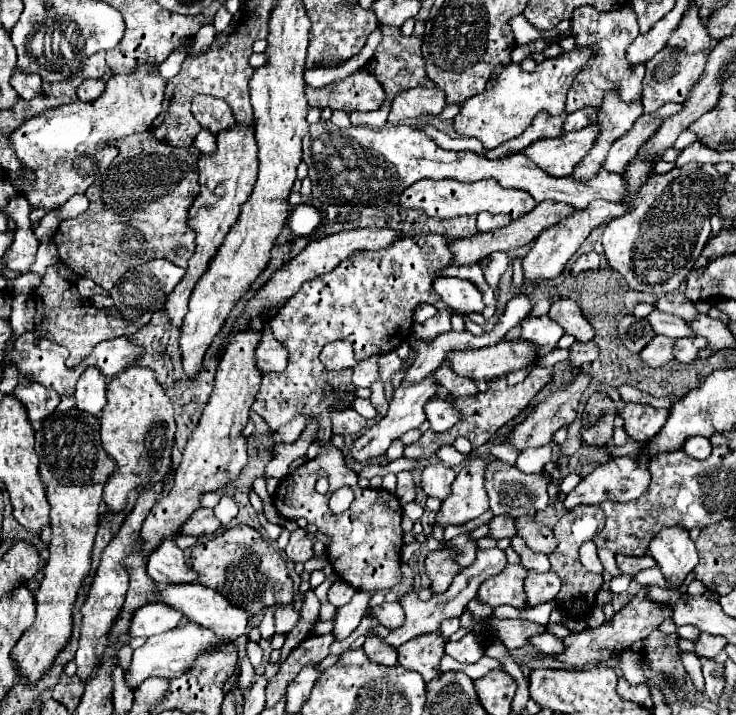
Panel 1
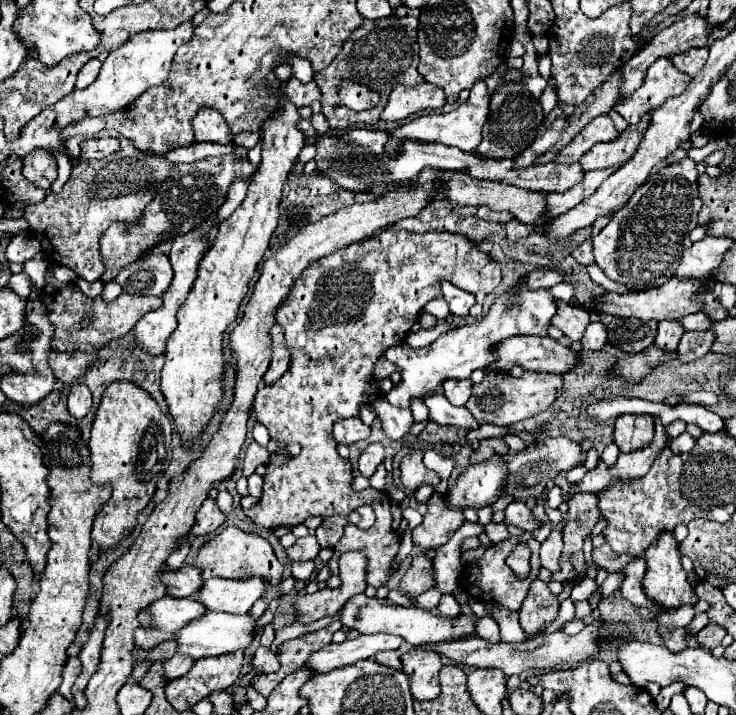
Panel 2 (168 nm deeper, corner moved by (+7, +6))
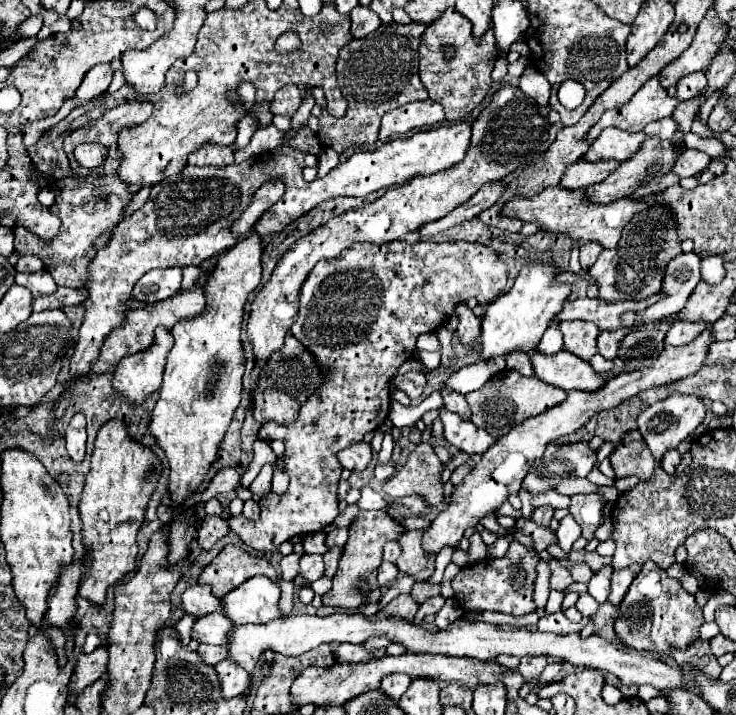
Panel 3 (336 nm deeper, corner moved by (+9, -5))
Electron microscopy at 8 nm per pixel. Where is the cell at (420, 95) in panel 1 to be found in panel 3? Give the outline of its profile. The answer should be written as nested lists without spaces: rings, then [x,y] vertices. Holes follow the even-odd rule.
[[[431,99],[425,101],[413,101],[405,107],[399,107],[397,111],[389,111],[389,115],[383,115],[379,139],[387,141],[391,135],[405,135],[413,129],[427,129],[435,127],[445,121],[443,107],[433,103]]]

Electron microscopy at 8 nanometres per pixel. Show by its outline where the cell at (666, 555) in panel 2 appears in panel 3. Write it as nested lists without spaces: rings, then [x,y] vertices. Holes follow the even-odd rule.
[[[647,561],[621,601],[619,619],[615,619],[615,633],[627,649],[671,657],[673,649],[685,651],[693,641],[699,639],[701,623],[703,613],[695,603],[695,597],[687,593],[677,579],[671,579],[653,561]]]

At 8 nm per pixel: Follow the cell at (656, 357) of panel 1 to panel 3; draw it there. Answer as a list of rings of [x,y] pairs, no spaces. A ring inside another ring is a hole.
[[[675,321],[673,327],[669,329],[667,337],[665,337],[665,343],[667,345],[685,345],[689,341],[693,341],[701,331],[705,329],[705,323],[703,321],[697,321],[697,323],[689,323],[689,321]]]

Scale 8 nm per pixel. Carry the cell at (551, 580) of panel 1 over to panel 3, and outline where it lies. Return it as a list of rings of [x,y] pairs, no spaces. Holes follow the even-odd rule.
[[[545,657],[521,659],[519,671],[521,671],[525,683],[539,683],[539,677],[541,677],[541,673],[543,673],[545,667],[547,667],[547,659],[545,659]]]

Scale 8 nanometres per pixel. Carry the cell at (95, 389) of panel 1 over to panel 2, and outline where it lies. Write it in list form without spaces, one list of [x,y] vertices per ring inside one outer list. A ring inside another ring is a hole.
[[[73,384],[69,390],[69,412],[73,418],[85,418],[91,410],[93,400],[87,384]]]

